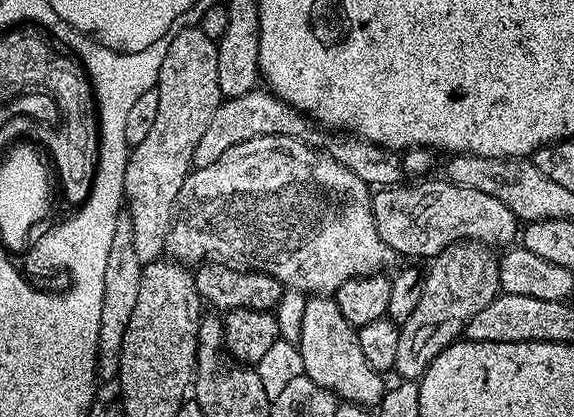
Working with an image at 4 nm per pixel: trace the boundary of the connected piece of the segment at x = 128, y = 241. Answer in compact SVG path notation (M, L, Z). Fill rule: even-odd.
M121 215L114 227L114 239L110 239L110 256L106 259L106 291L102 301L102 327L98 329L98 351L96 367L101 378L115 378L120 372L120 348L122 335L134 315L134 303L138 299L138 283L142 283L144 265L134 249L134 227L132 218Z

